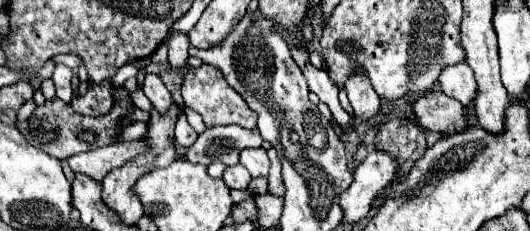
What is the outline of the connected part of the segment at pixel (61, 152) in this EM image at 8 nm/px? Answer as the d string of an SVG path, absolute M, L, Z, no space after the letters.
M114 87L112 95L114 95L114 105L108 115L84 117L84 115L72 111L70 103L64 103L62 99L54 97L50 101L46 101L42 107L36 107L34 113L26 121L18 123L16 127L32 147L48 153L54 159L68 159L82 151L94 151L100 147L108 147L112 143L120 143L120 135L124 129L122 121L128 117L128 113L132 109L136 109L130 93L124 87Z

